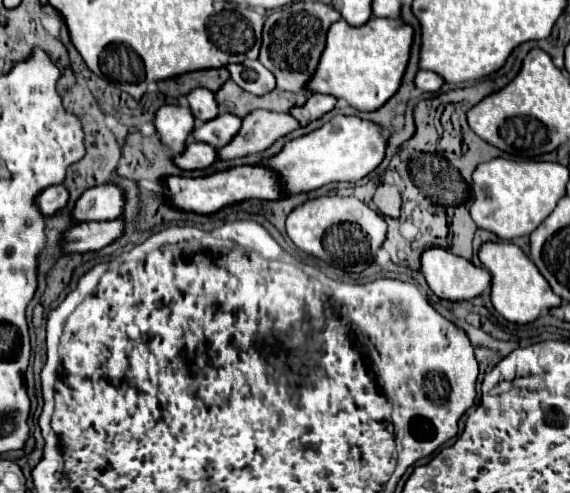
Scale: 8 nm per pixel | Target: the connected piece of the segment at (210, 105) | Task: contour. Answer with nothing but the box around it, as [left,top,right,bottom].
[189,88,219,122]

